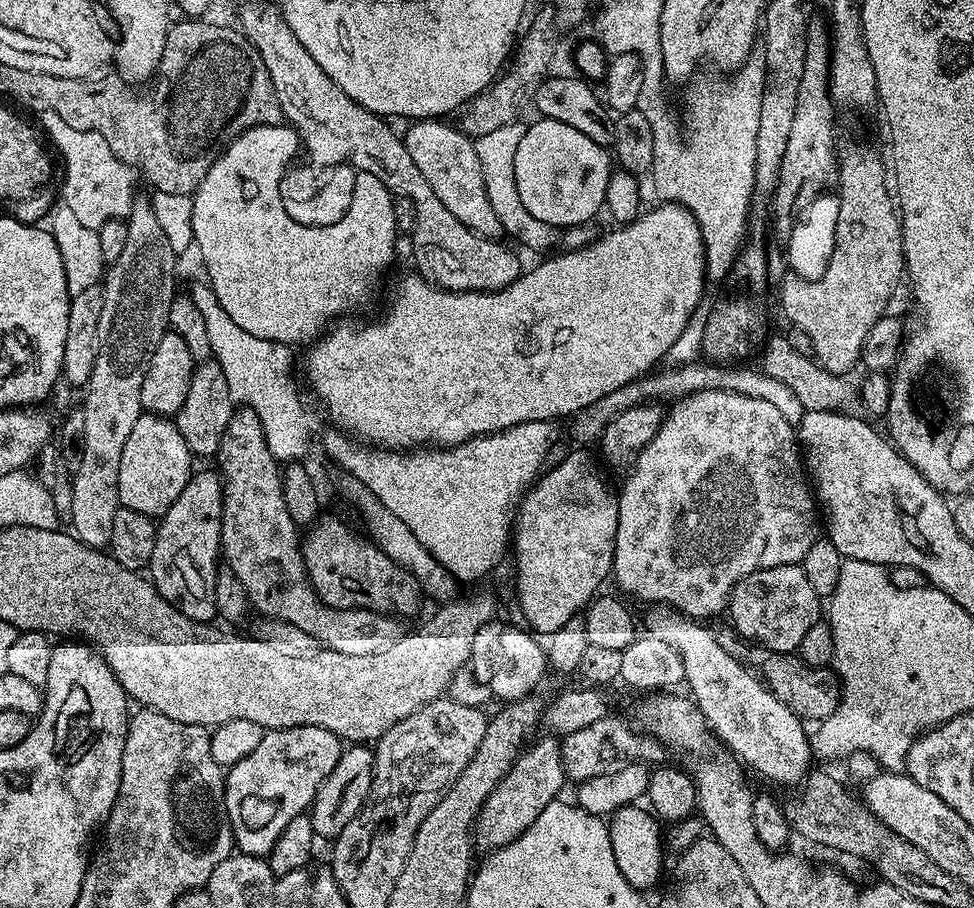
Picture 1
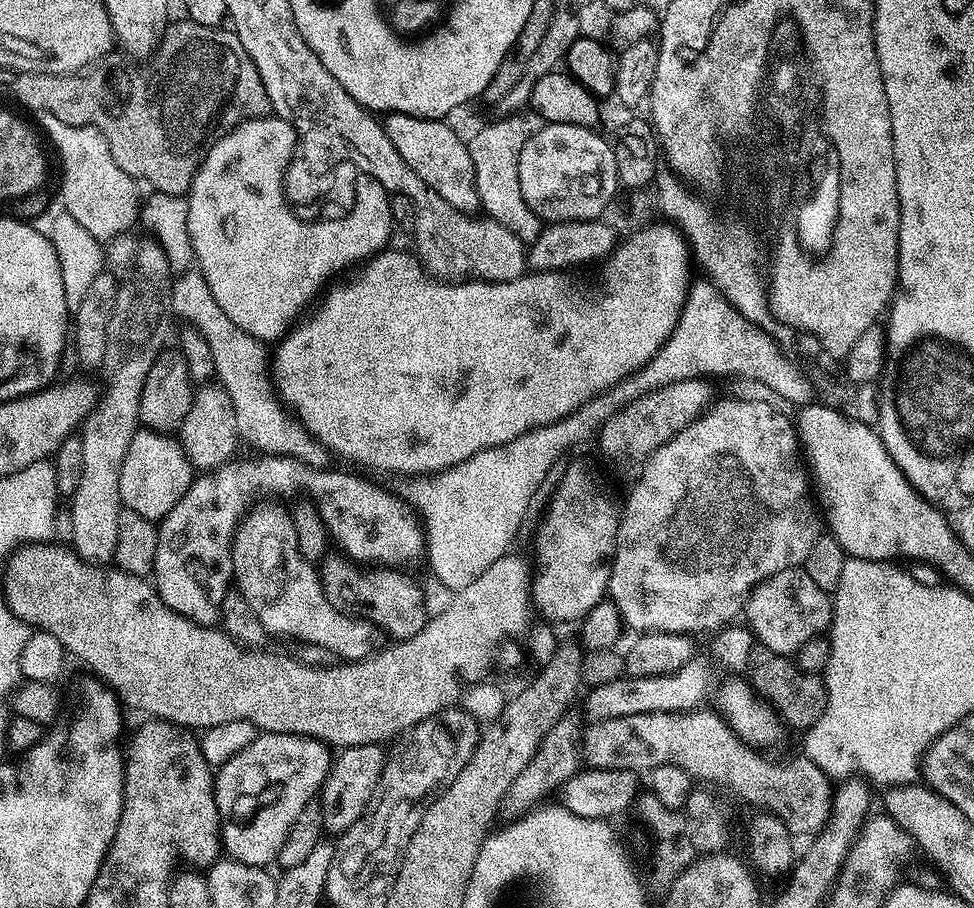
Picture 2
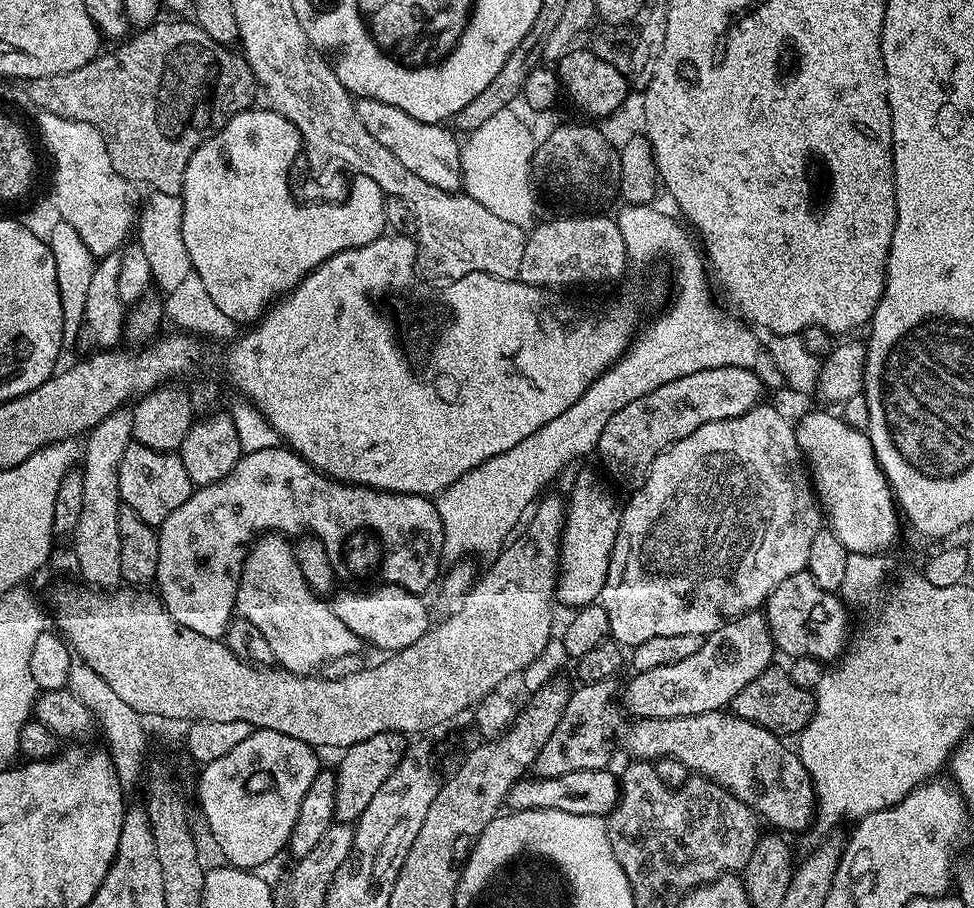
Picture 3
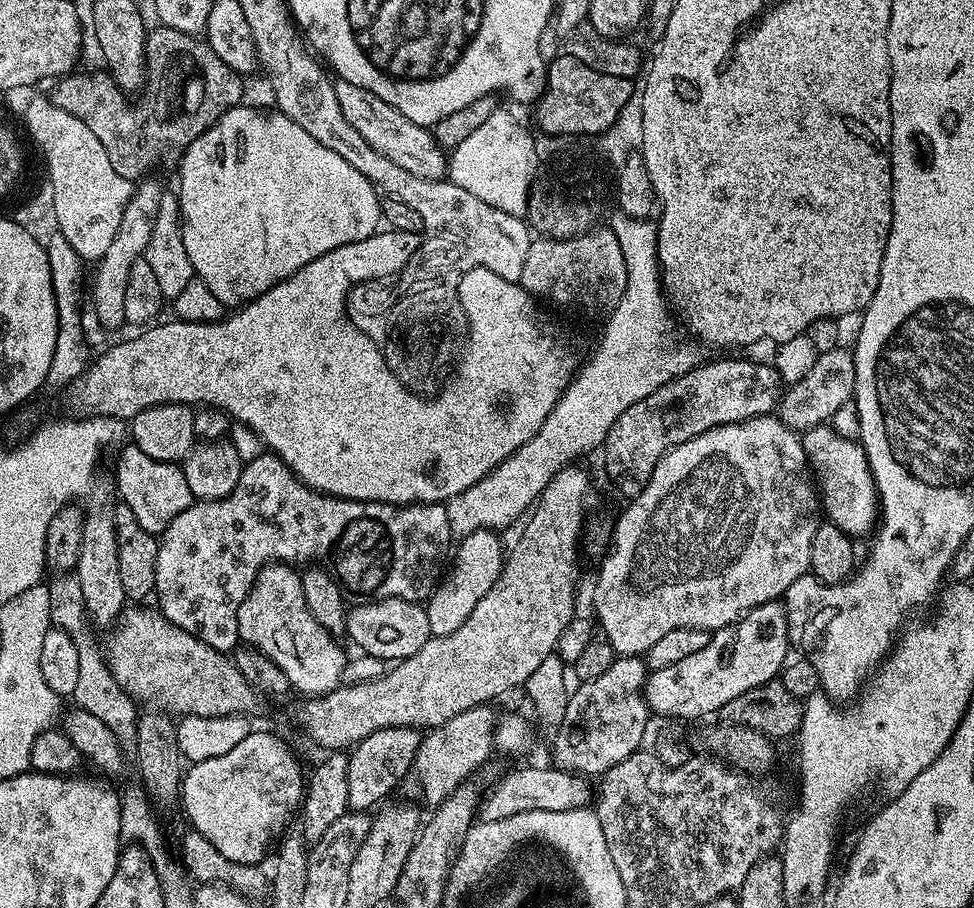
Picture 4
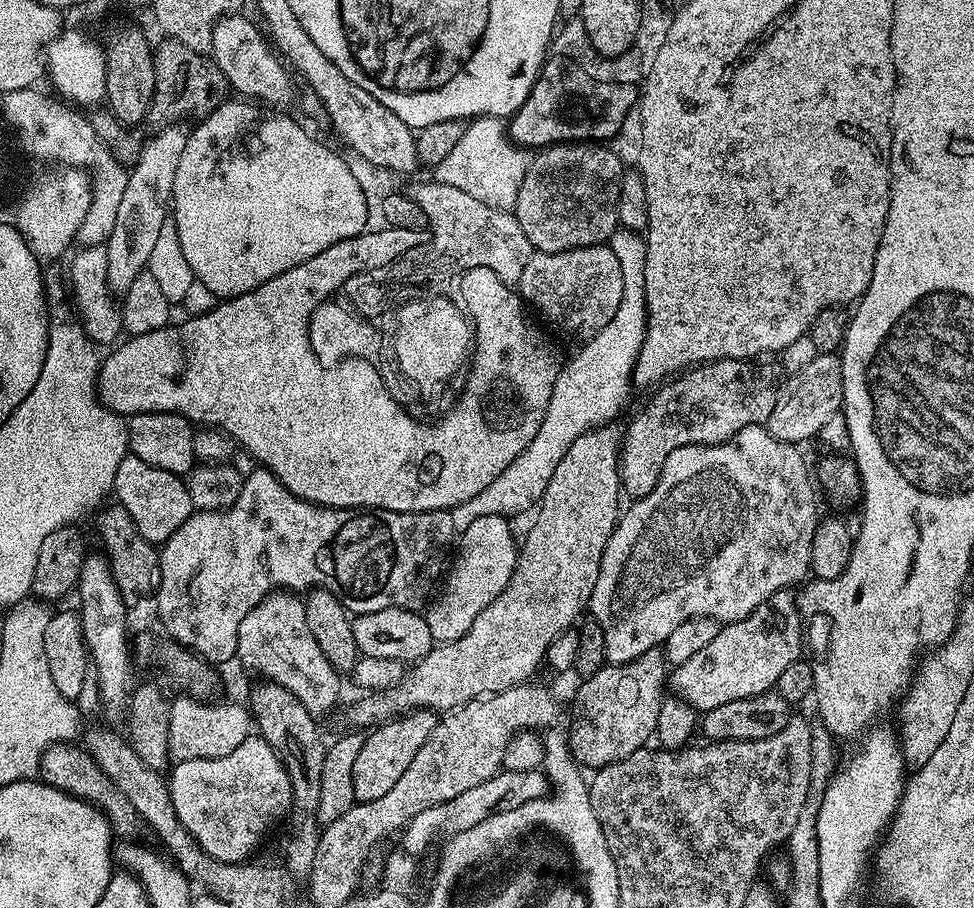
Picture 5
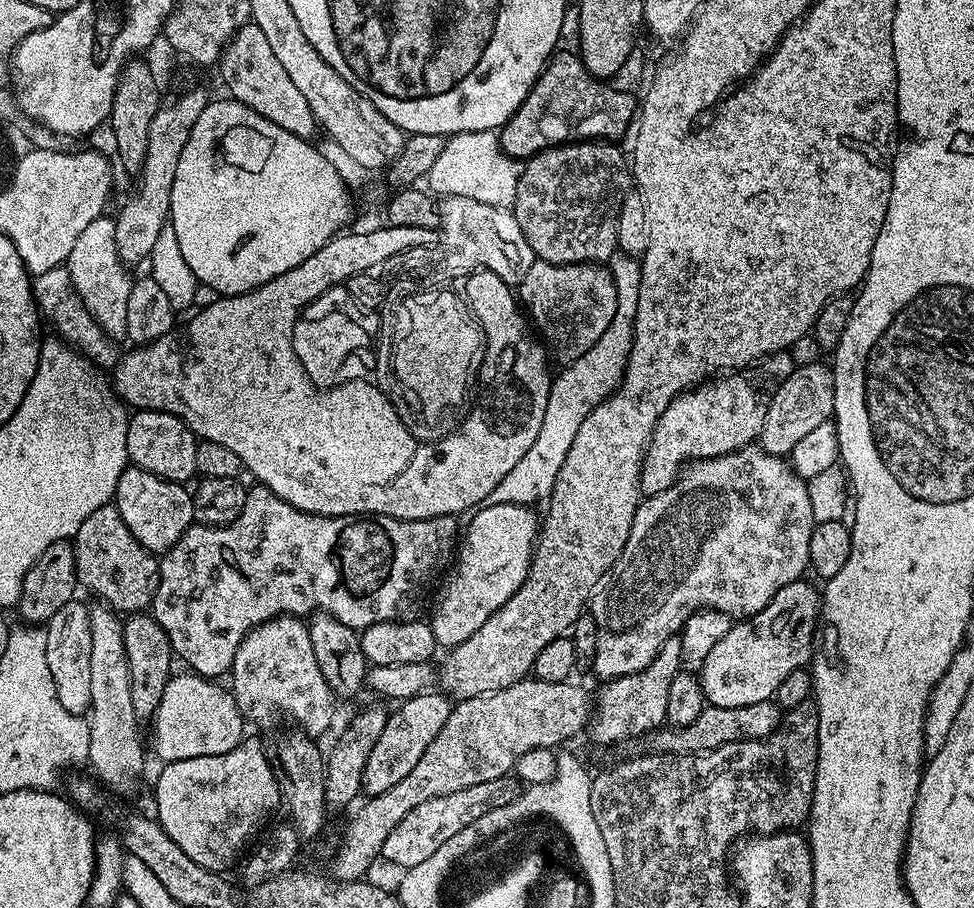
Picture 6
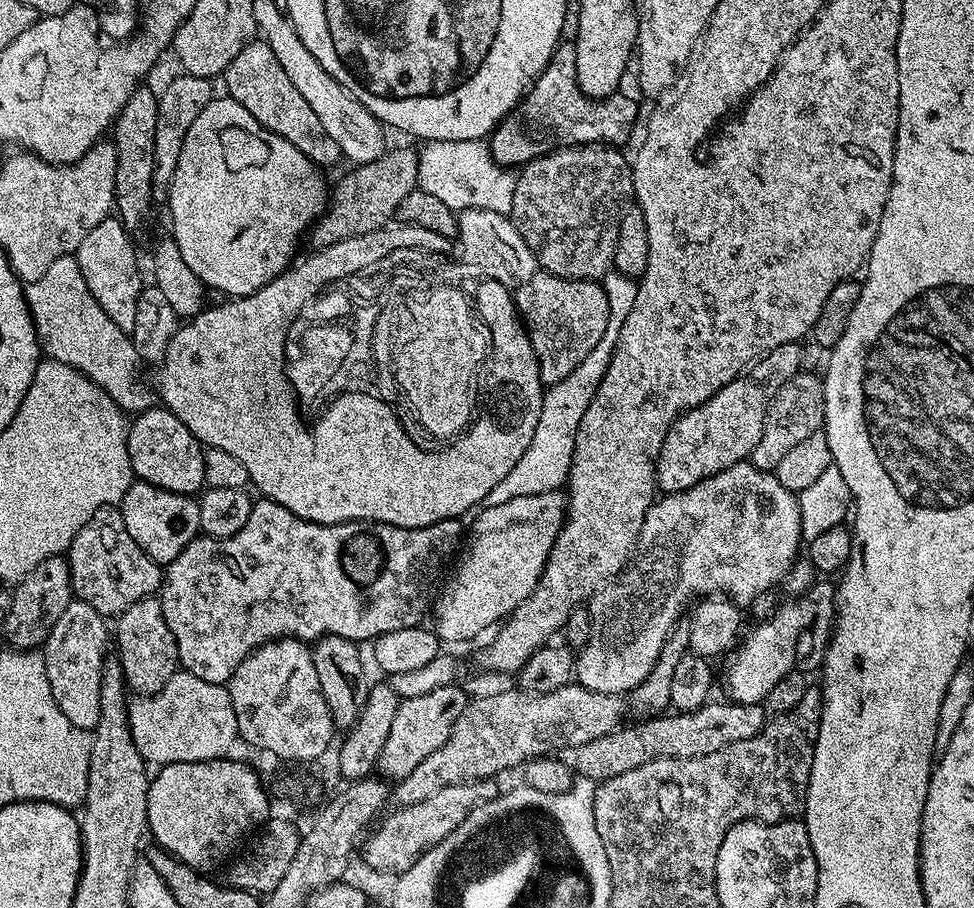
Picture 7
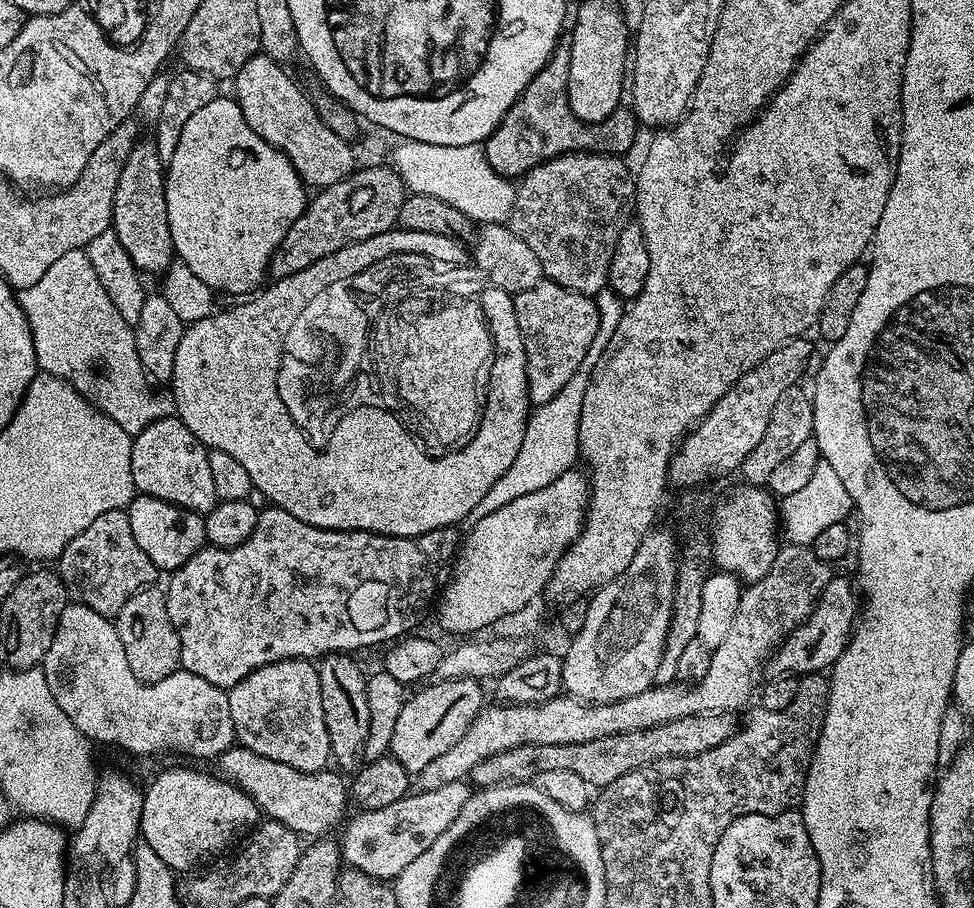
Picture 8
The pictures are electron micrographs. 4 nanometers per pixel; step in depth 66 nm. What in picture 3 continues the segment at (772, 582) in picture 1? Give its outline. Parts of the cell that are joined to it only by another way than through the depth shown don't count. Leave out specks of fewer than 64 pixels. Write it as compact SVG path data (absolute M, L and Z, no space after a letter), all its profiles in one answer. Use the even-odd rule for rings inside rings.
M807 571L786 578L782 586L769 594L762 611L774 637L775 647L779 651L781 648L788 658L809 656L821 662L836 662L845 655L846 645L850 640L849 609L837 593L822 590L822 586L818 586L818 582L814 582Z

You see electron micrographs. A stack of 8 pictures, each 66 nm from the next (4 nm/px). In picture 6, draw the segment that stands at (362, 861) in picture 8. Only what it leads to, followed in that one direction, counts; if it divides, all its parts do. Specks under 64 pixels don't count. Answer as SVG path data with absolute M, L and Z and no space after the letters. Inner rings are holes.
M511 775L494 778L494 782L478 782L478 786L466 786L466 790L454 790L454 794L442 794L438 798L430 798L430 802L422 802L422 806L414 806L394 830L390 830L390 838L384 843L383 859L397 864L400 870L407 870L426 862L434 850L454 838L458 830L466 830L470 822L478 822L482 814L495 808L514 802L518 795L517 781Z

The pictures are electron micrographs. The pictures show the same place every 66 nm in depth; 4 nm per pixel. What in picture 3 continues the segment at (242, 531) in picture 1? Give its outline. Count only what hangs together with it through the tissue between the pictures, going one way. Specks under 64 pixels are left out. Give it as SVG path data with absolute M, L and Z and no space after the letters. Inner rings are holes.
M283 534L261 535L249 547L240 575L235 615L258 626L262 638L266 638L266 643L270 645L273 661L288 672L293 672L295 676L313 675L317 670L323 669L329 661L342 658L343 655L354 655L362 648L358 634L354 634L354 630L350 630L350 626L346 626L346 622L342 622L342 618L334 614L331 603L310 590L310 586L302 578L302 570L298 570L293 541Z

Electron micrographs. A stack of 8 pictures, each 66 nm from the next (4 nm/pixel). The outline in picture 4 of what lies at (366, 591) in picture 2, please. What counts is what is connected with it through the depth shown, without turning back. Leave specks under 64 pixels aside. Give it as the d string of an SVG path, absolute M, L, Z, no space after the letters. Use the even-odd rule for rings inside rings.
M395 596L357 604L360 604L357 608L348 608L346 636L357 644L361 653L385 662L399 662L410 658L410 654L418 654L418 650L422 650L422 646L426 646L426 642L433 637L428 609L423 603Z

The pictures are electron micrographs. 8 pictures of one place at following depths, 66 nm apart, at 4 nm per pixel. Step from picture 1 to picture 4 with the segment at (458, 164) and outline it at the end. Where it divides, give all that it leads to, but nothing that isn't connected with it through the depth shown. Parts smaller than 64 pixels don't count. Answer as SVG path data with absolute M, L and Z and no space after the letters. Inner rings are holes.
M337 79L335 81L338 106L342 106L342 118L362 134L378 154L386 154L390 162L402 166L402 170L410 170L410 174L418 174L418 178L431 180L445 179L448 170L448 156L440 143L433 138L431 131L418 122L410 122L406 114L394 110L382 98L370 94L370 90L362 90L362 86L354 86L354 82Z

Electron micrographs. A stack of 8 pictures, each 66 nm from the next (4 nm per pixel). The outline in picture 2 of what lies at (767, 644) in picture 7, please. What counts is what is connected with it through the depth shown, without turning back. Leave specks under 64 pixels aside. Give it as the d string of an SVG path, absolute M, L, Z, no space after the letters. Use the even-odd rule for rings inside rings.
M725 626L711 637L712 660L703 654L693 656L686 666L678 671L661 676L629 676L603 684L591 689L587 694L588 701L584 704L584 712L588 720L613 720L626 718L630 714L650 714L651 712L691 712L699 709L704 699L711 697L717 691L718 679L716 672L724 674L740 674L744 667L749 667L748 659L752 656L754 637L747 627Z

